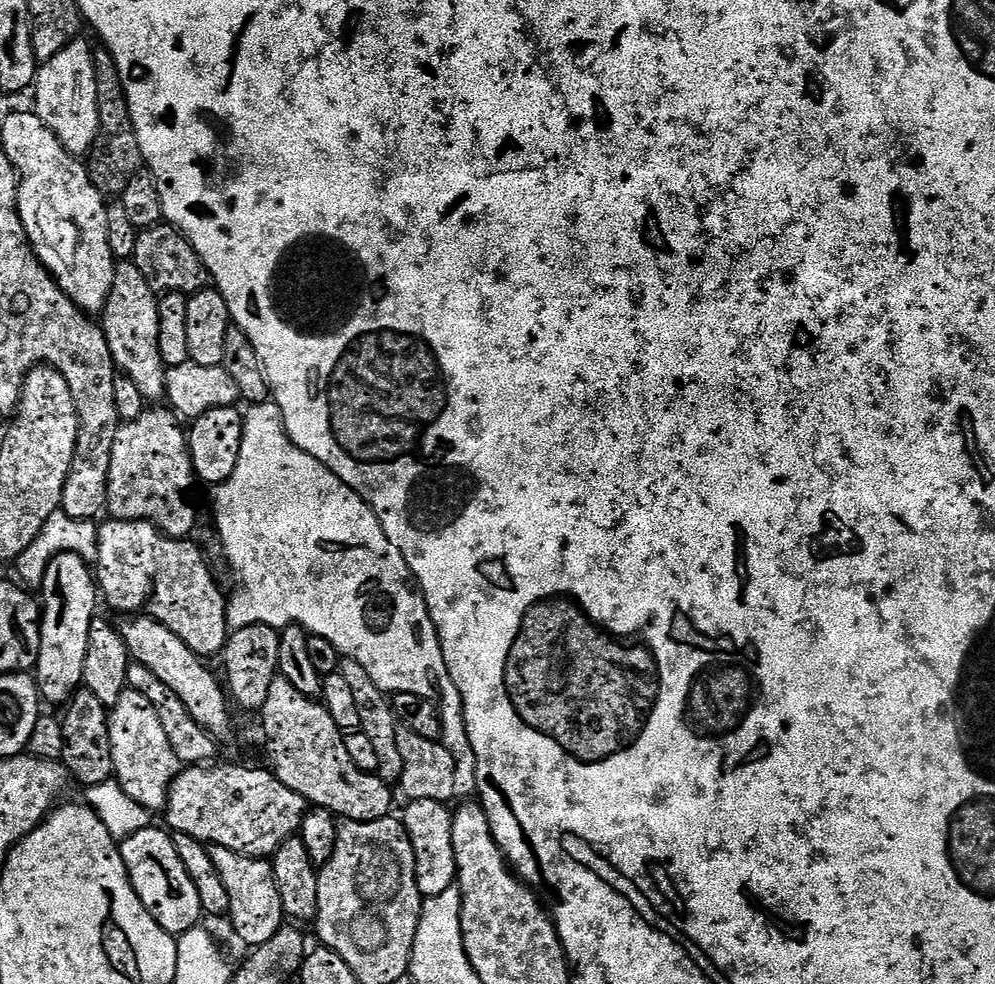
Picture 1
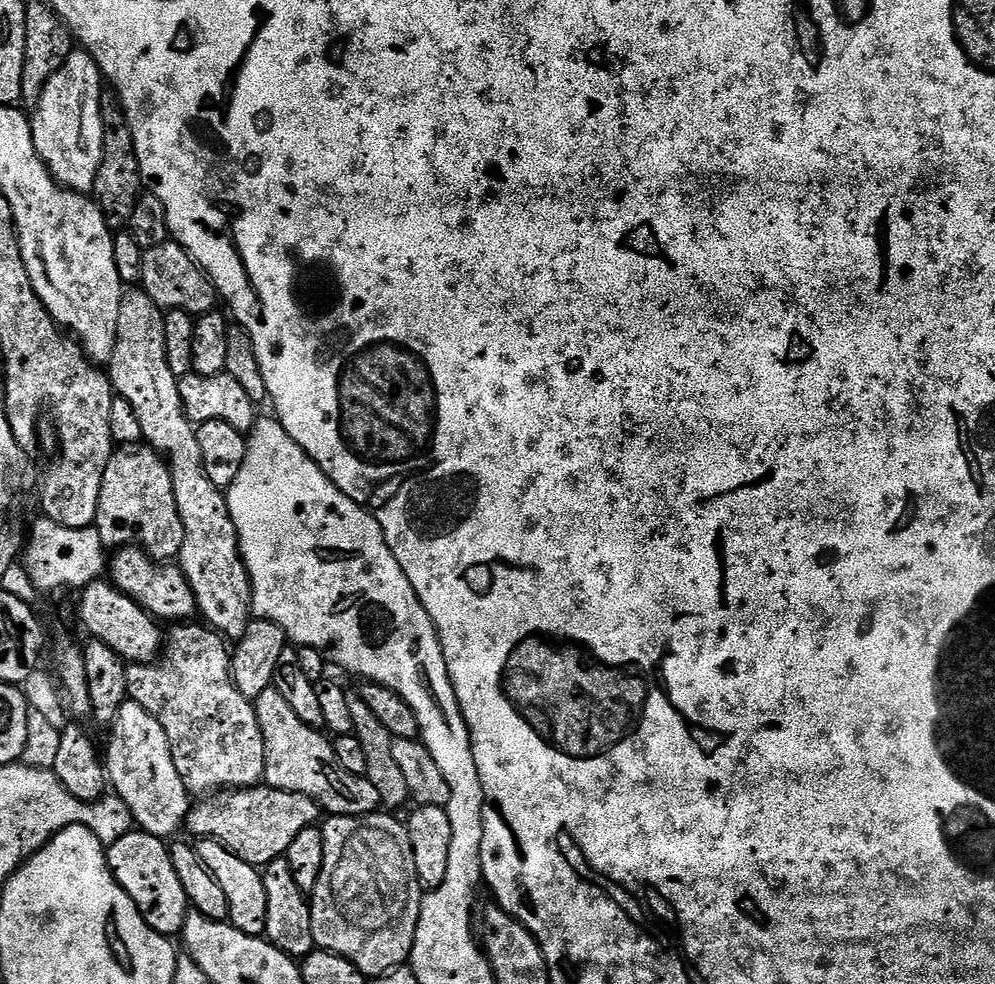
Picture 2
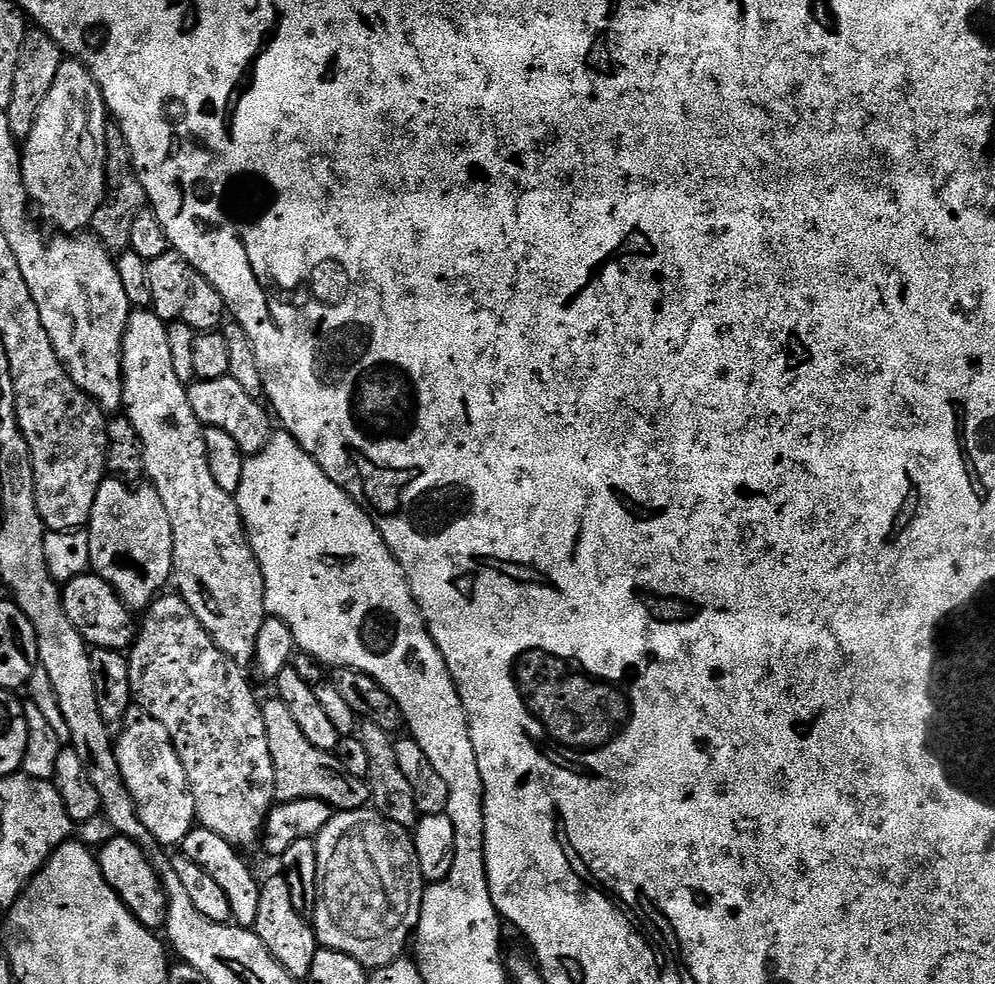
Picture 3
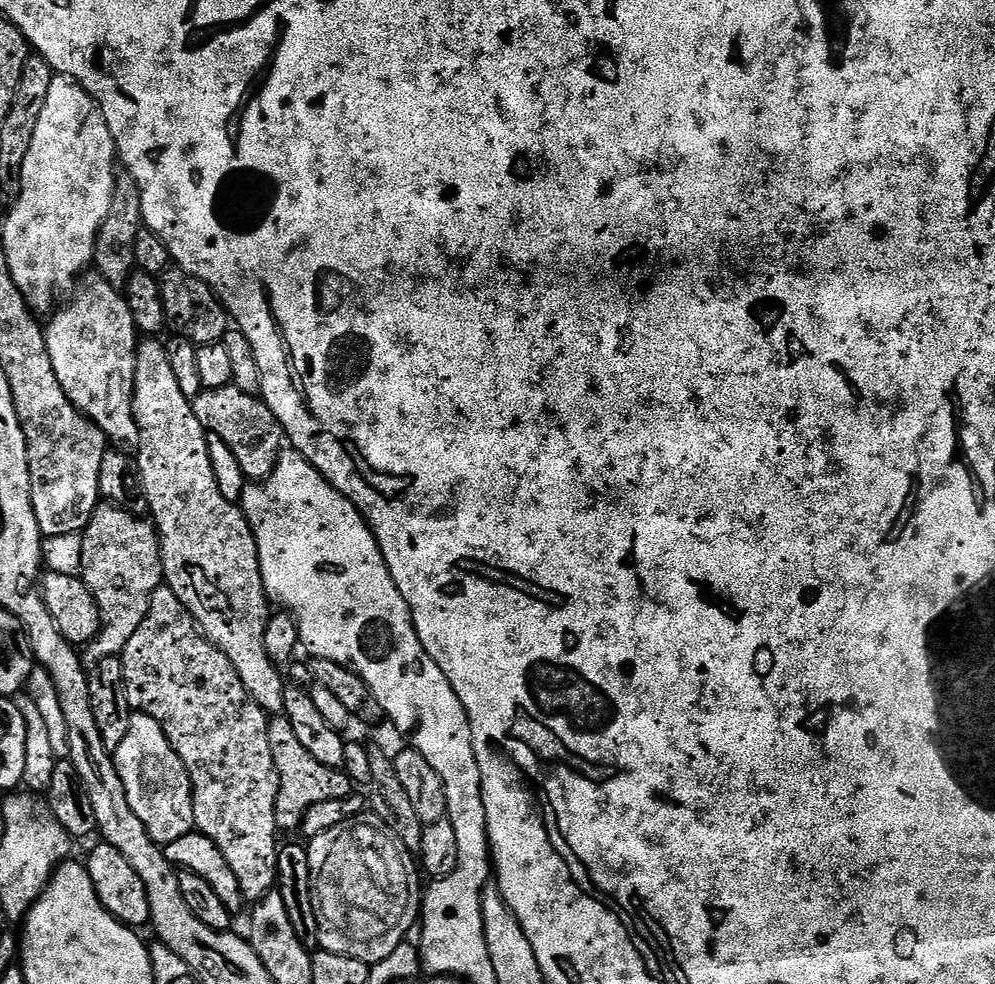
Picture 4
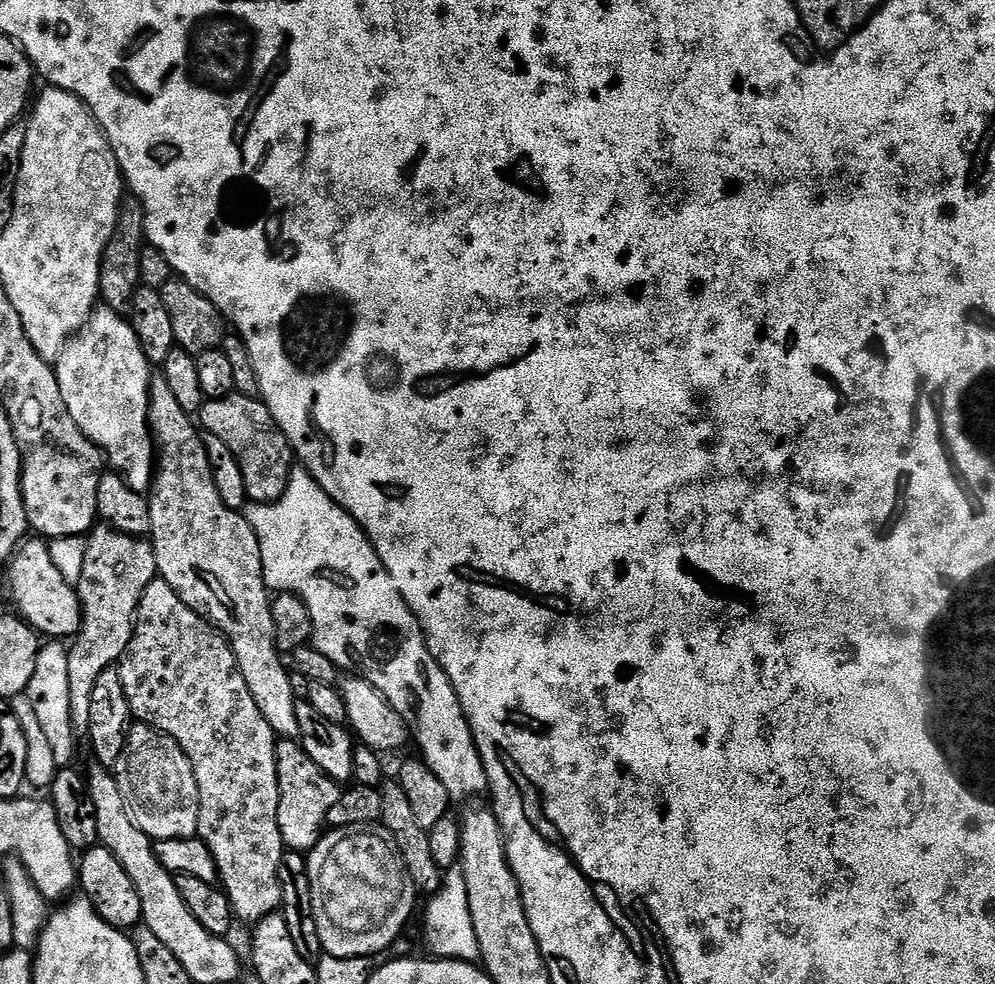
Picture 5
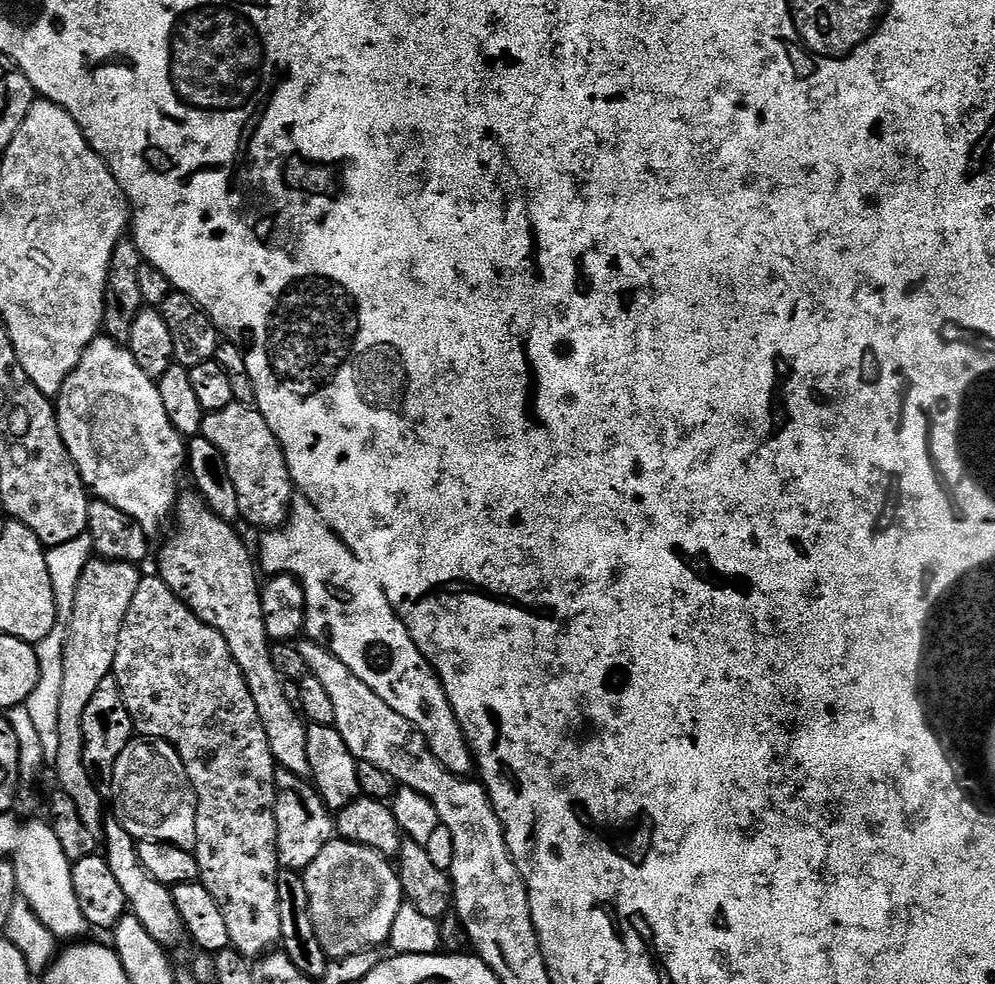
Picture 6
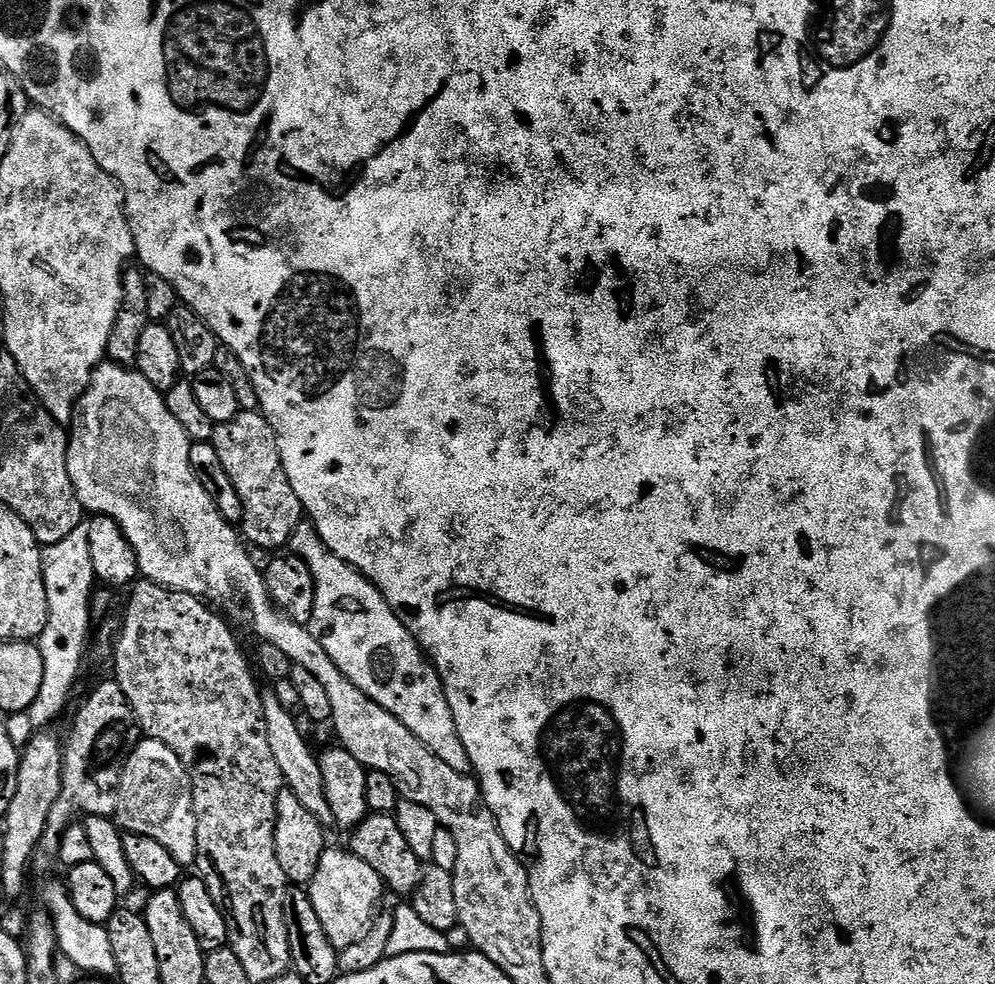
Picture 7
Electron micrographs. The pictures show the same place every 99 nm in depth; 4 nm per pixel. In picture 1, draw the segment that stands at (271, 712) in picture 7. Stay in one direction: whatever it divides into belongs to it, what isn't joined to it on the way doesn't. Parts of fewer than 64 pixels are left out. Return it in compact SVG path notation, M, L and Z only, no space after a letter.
M134 262L117 263L114 286L110 290L110 298L102 313L104 337L110 346L112 361L115 362L117 369L123 375L128 376L130 382L134 382L134 386L138 386L138 390L142 390L145 401L148 402L160 402L165 399L164 374L166 369L162 362L162 354L158 354L159 305L158 294L152 289L150 282L146 282L146 278L142 278L142 270L138 270L138 266Z

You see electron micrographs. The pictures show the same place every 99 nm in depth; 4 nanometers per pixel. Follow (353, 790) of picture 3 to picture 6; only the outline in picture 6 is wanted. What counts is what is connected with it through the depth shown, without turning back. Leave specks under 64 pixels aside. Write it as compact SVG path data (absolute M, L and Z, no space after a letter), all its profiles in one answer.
M281 771L276 778L276 787L279 789L276 797L276 848L280 851L281 865L288 870L306 869L334 838L336 822L333 809L325 804L315 784L293 772Z

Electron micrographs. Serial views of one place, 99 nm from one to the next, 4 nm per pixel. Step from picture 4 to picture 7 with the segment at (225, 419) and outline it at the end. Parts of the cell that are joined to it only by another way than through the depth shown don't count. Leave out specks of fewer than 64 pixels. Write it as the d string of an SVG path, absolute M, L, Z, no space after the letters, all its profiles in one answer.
M242 410L230 422L213 427L210 443L214 450L218 450L218 458L222 458L222 466L226 466L226 474L230 474L234 490L238 490L244 511L243 539L253 549L283 549L280 547L283 544L285 547L291 541L294 530L305 519L305 514L282 466L282 454L270 422L259 411Z

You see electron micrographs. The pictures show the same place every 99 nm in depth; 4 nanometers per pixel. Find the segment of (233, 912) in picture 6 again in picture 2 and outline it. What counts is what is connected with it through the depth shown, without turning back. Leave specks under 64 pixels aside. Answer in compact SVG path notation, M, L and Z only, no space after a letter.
M173 623L172 633L169 631L166 636L170 660L174 664L184 664L184 672L164 663L159 666L128 664L128 699L138 702L142 710L150 710L150 714L162 722L170 742L174 766L178 766L178 774L189 793L215 794L221 790L255 788L264 779L264 739L258 726L256 709L253 701L246 699L233 682L231 651L225 646L221 633L203 623L196 623Z

